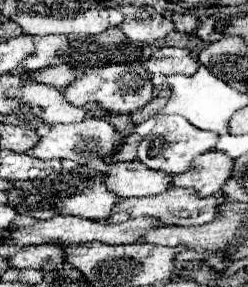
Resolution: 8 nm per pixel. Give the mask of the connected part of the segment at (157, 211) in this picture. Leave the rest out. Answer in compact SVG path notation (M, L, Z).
M168 189L160 195L152 195L152 197L140 197L140 199L122 199L112 207L112 215L108 221L128 221L132 217L154 217L158 219L162 225L178 225L178 227L188 227L188 225L204 225L208 221L212 221L212 217L216 215L216 205L220 201L224 201L226 197L192 197L192 193L188 193L188 189Z

